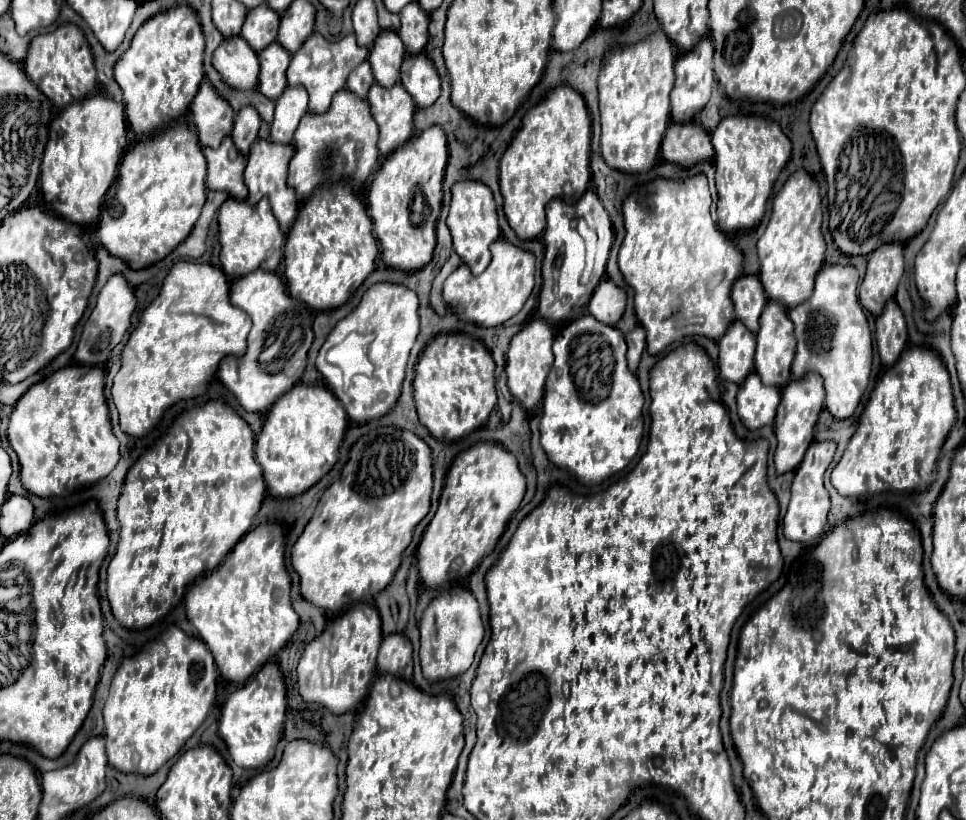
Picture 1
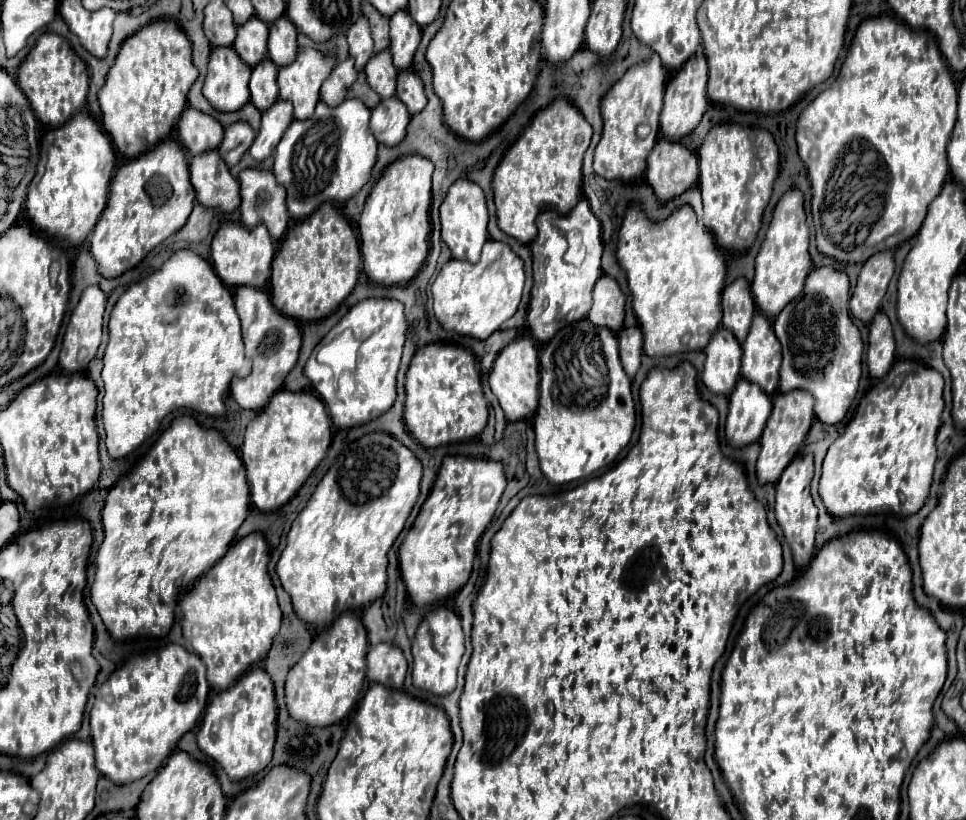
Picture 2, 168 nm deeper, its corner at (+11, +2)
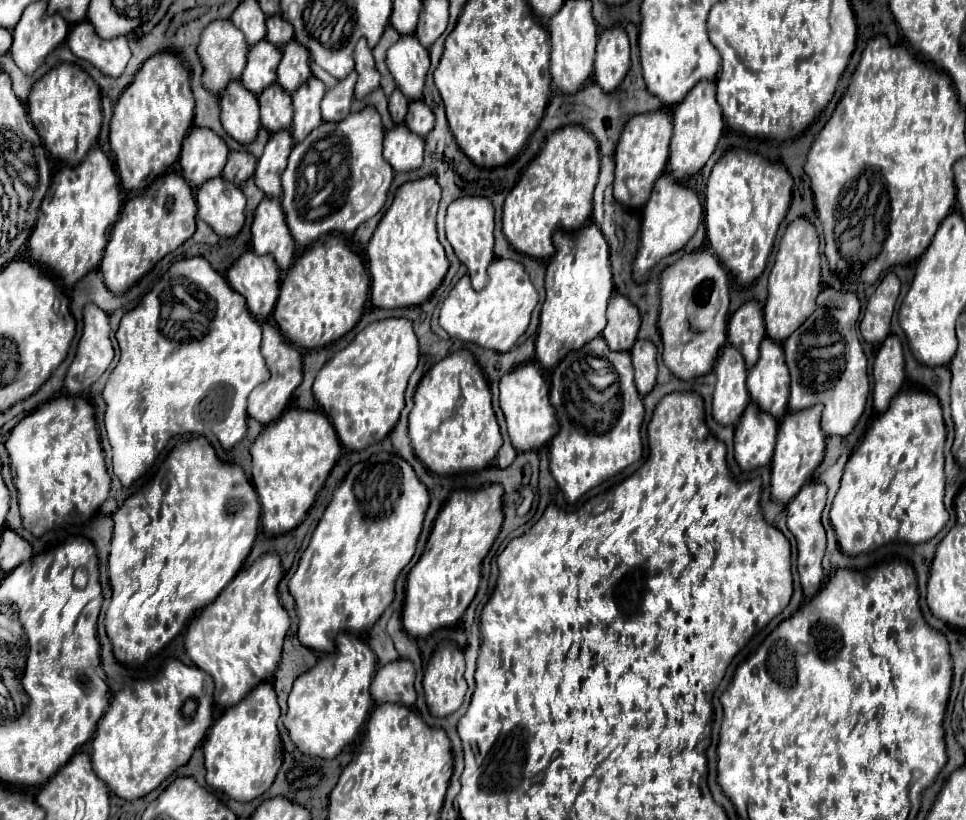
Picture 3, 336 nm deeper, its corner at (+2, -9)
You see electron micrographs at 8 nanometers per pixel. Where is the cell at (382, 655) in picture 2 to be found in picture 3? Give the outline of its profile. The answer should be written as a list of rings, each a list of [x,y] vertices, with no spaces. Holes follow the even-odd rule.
[[[394,660],[378,668],[372,680],[372,696],[376,702],[394,702],[412,706],[416,702],[414,692],[414,666],[410,660]]]

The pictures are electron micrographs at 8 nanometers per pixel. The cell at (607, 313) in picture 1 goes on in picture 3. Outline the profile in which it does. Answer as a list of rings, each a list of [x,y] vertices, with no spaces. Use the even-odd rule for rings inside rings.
[[[612,294],[608,302],[608,324],[602,332],[612,350],[630,350],[640,328],[638,308],[622,294]]]

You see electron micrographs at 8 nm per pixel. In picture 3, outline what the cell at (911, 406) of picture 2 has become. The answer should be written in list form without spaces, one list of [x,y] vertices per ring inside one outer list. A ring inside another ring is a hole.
[[[902,390],[886,412],[878,414],[870,424],[864,440],[848,458],[840,488],[834,496],[830,520],[838,534],[840,548],[850,554],[870,552],[886,542],[902,540],[910,544],[920,544],[934,538],[948,522],[948,512],[944,508],[944,440],[946,426],[942,420],[942,408],[936,394],[926,390]]]

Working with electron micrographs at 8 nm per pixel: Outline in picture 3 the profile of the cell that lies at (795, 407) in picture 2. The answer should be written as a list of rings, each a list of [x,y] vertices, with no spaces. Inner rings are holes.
[[[816,404],[812,408],[800,410],[800,412],[788,412],[784,420],[780,422],[778,436],[776,436],[776,450],[772,456],[772,500],[780,504],[788,504],[800,490],[802,484],[806,484],[816,466],[822,462],[824,446],[826,446],[826,434],[820,428],[820,416],[822,416],[822,404]]]

